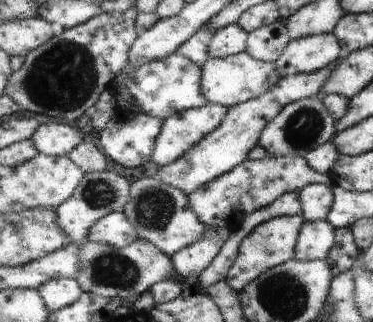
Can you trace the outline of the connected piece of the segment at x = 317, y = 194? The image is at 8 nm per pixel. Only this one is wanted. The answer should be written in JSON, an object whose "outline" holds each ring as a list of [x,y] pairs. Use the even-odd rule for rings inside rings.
{"outline":[[[313,184],[302,192],[304,215],[307,221],[327,220],[334,208],[336,195],[333,186],[327,184]]]}

